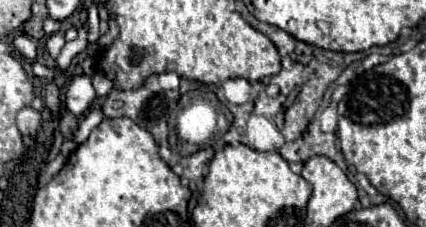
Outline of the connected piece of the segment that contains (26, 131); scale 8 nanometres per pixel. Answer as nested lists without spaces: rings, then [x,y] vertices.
[[[22,108],[16,116],[16,122],[18,122],[18,128],[24,136],[34,136],[40,128],[40,122],[42,122],[42,116],[38,110],[34,108]]]

